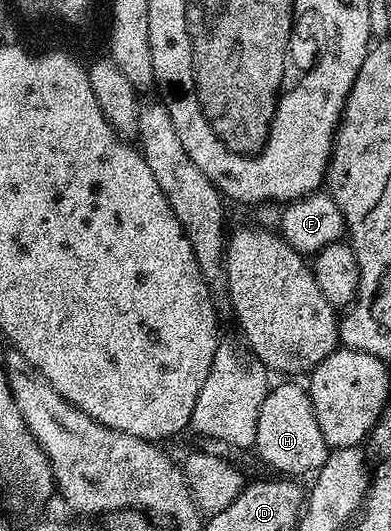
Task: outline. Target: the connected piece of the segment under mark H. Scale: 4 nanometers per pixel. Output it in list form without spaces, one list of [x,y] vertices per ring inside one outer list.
[[[285,379],[282,385],[277,385],[269,394],[260,398],[257,441],[255,453],[258,453],[273,469],[278,469],[281,475],[297,475],[293,473],[316,474],[318,469],[330,455],[330,447],[323,439],[323,431],[319,431],[319,419],[315,419],[313,404],[309,398],[308,388],[304,384],[296,385],[296,380]]]

